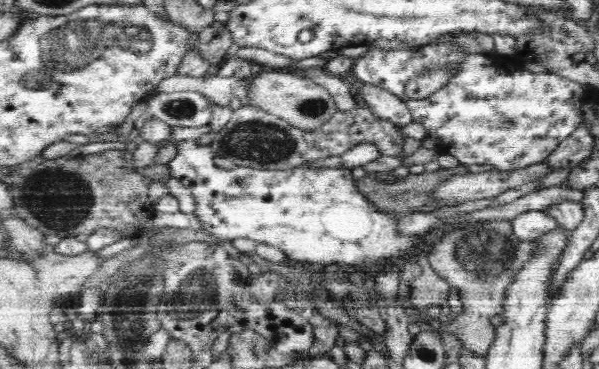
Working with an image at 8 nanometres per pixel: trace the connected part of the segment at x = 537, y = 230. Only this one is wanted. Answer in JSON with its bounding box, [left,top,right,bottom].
[513,211,560,239]

